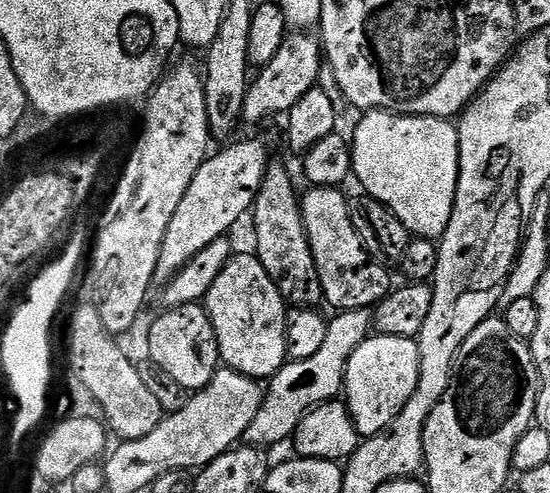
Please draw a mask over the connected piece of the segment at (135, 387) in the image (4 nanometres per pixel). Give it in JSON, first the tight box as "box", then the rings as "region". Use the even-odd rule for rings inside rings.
{"box":[68,303,166,442],"region":[[[91,303],[82,305],[73,314],[68,332],[68,364],[76,375],[76,384],[93,397],[109,433],[120,442],[146,438],[146,434],[151,434],[166,414],[162,406],[158,406],[158,398],[154,398],[146,382],[142,382],[139,367],[120,353],[117,337],[103,325],[98,308]]]}

